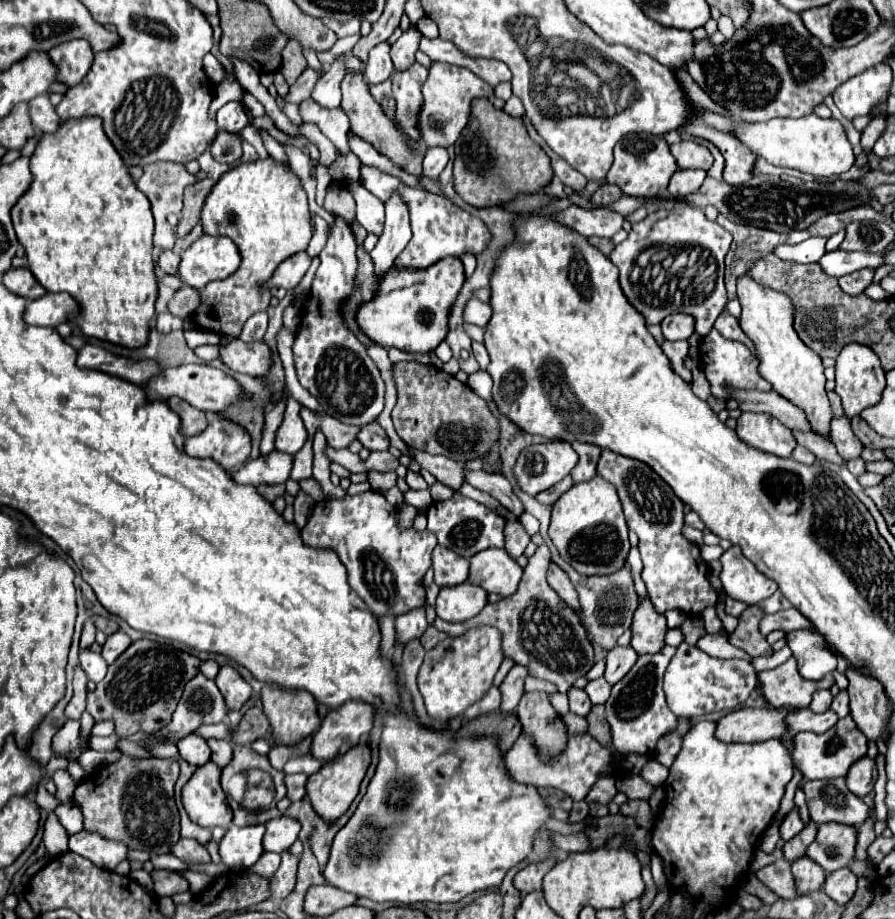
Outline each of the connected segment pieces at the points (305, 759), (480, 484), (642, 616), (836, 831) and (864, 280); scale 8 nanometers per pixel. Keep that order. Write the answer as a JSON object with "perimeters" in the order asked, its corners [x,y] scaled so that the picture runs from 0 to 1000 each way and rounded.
{"perimeters":[[[[345,819],[343,822],[339,822],[339,824],[334,824],[334,826],[325,826],[323,830],[321,830],[321,837],[316,837],[321,843],[323,841],[341,841],[341,843],[350,843],[350,841],[354,841],[356,837],[359,837],[359,828],[354,828],[354,826],[350,826]]],[[[517,508],[517,517],[520,517],[520,523],[542,536],[546,536],[549,541],[553,541],[564,554],[573,556],[575,560],[584,558],[584,550],[582,545],[575,541],[573,532],[571,532],[571,526],[558,517],[558,515],[540,515],[540,513],[528,513],[528,510],[522,510]]],[[[721,647],[714,654],[714,661],[709,663],[707,678],[705,678],[705,704],[718,713],[718,711],[734,711],[743,700],[741,693],[745,689],[743,669],[734,667],[727,658],[727,652]]],[[[917,896],[911,915],[902,922],[902,933],[915,939],[922,950],[946,943],[955,933],[958,900],[940,896]]],[[[973,291],[960,293],[960,295],[955,295],[955,297],[949,297],[949,299],[937,301],[937,312],[940,312],[944,319],[949,319],[949,321],[964,319],[966,312],[975,306],[975,299],[978,299],[978,293],[973,293]]]]}

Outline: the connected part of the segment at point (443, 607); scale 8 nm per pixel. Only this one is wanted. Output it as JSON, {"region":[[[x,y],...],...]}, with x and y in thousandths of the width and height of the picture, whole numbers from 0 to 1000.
{"region":[[[524,632],[495,639],[488,647],[488,669],[495,676],[515,678],[520,674],[531,671],[544,656],[544,645],[535,641],[535,637],[526,637]]]}

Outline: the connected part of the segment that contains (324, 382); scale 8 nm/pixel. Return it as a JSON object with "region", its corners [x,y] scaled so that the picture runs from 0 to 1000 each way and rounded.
{"region":[[[372,234],[372,238],[370,256],[356,275],[359,288],[347,310],[350,325],[356,330],[356,347],[339,349],[339,356],[334,358],[327,375],[330,399],[334,417],[356,436],[365,452],[377,454],[383,460],[410,462],[419,458],[428,447],[430,417],[423,408],[423,402],[408,384],[406,373],[383,356],[379,345],[379,332],[392,321],[394,304],[399,297],[399,264],[392,245],[379,234]]]}

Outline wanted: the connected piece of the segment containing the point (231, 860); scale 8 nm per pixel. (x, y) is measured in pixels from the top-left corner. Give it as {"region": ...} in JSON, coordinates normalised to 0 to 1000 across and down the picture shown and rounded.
{"region":[[[258,898],[251,906],[251,911],[245,915],[245,930],[251,941],[283,941],[292,928],[294,928],[294,913],[296,900],[285,898],[285,900],[265,900]]]}

